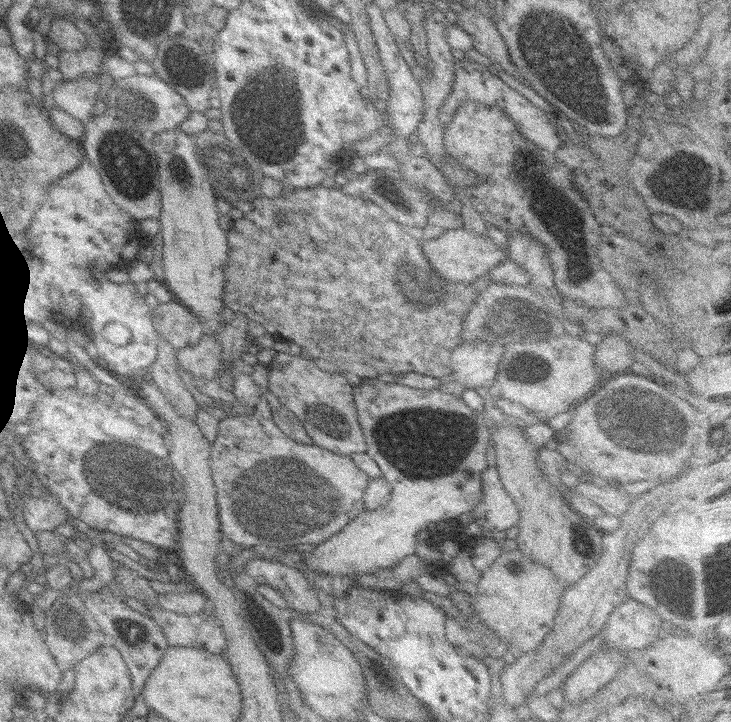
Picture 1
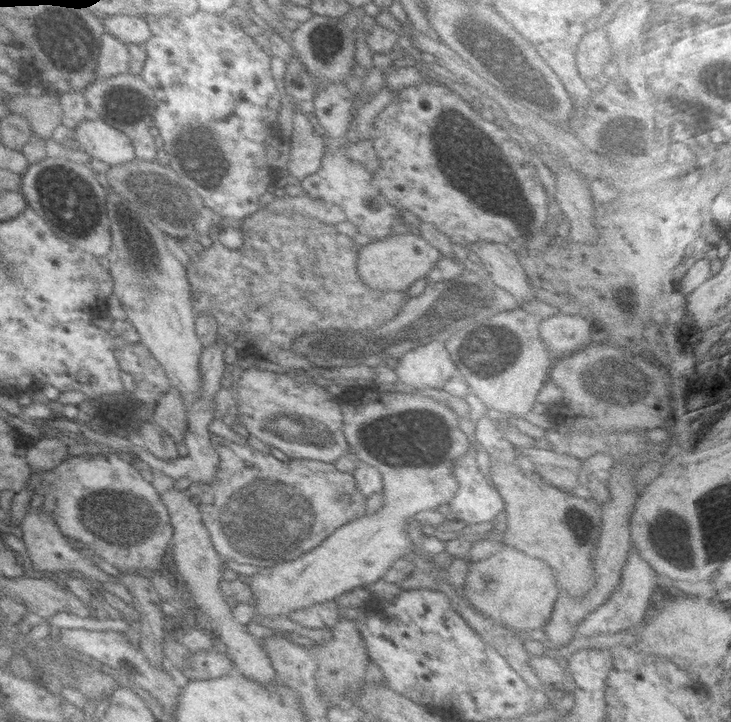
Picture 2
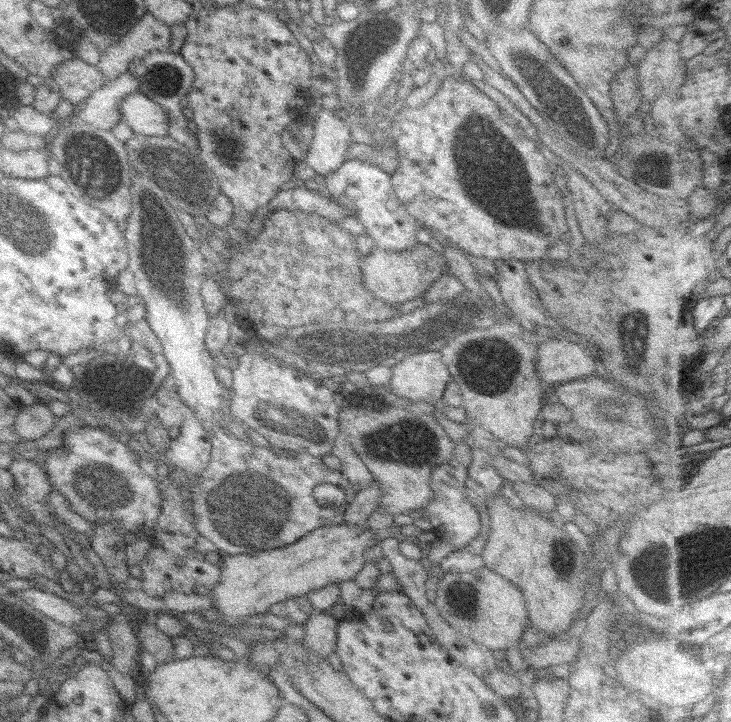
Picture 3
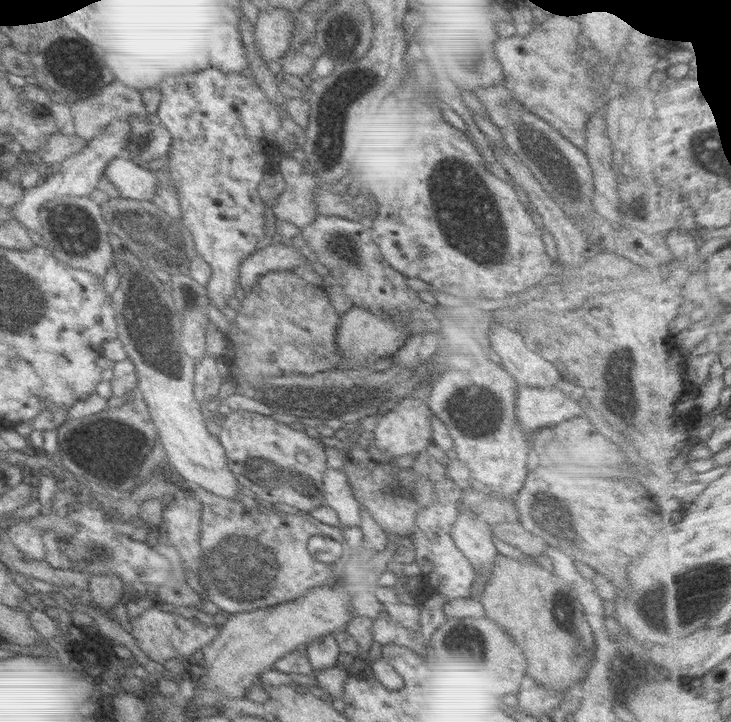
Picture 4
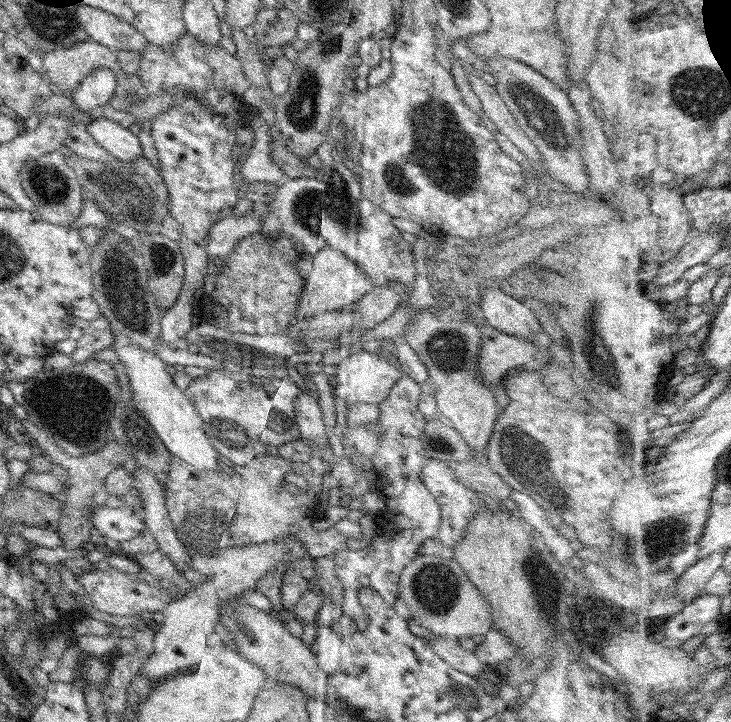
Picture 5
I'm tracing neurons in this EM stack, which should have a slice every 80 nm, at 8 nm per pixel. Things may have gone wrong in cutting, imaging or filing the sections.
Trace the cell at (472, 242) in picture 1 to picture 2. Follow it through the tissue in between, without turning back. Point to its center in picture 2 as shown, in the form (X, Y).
(392, 265)

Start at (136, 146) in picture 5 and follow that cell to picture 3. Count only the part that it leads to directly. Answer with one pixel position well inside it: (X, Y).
(146, 119)

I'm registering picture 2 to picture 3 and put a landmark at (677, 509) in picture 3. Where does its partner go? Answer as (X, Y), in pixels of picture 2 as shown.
(692, 472)

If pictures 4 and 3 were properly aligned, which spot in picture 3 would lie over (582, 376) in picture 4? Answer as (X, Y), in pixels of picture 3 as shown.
(596, 337)

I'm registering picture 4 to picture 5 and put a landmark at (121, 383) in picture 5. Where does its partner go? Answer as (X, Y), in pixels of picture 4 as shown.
(154, 426)

